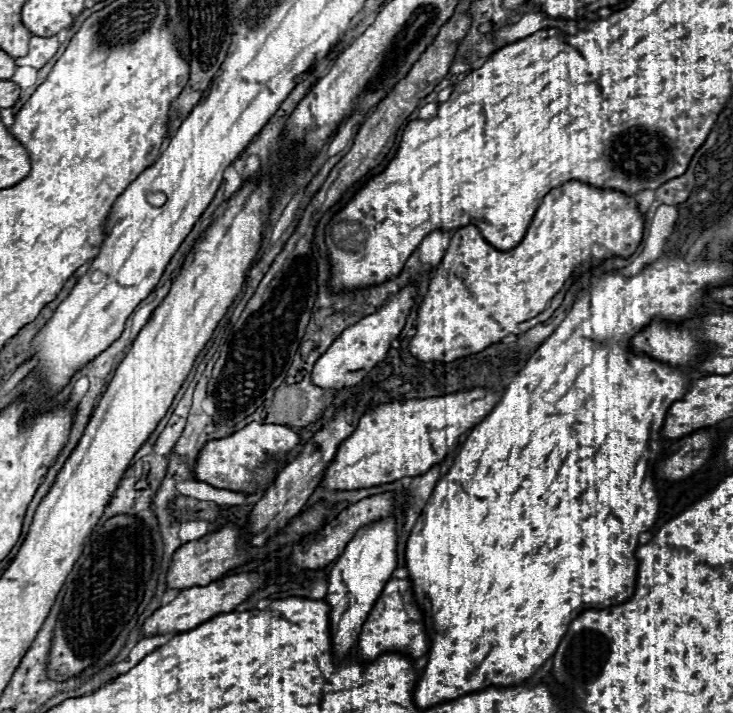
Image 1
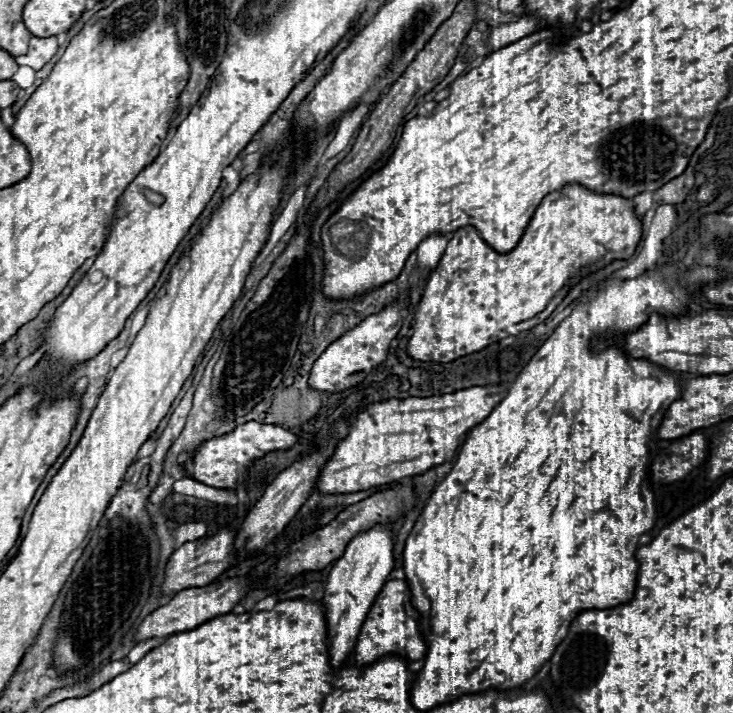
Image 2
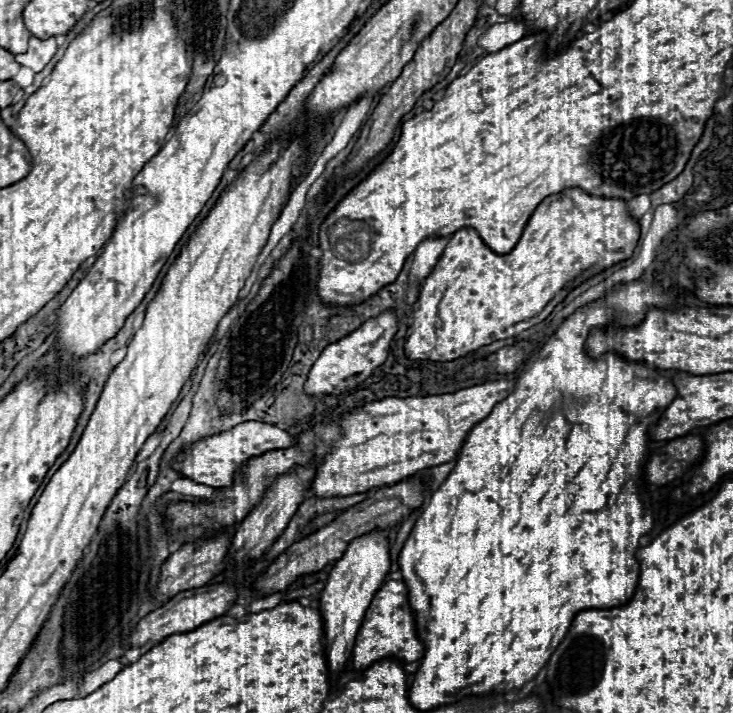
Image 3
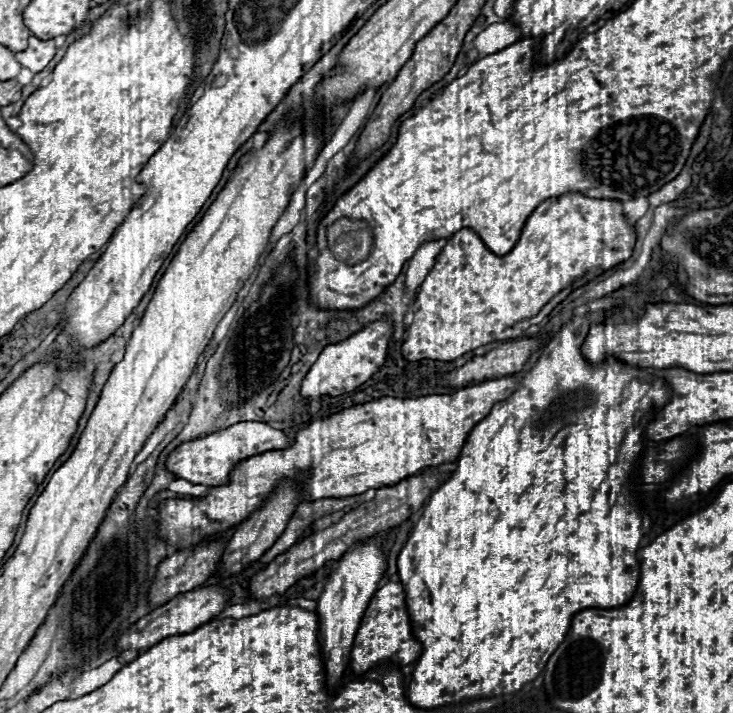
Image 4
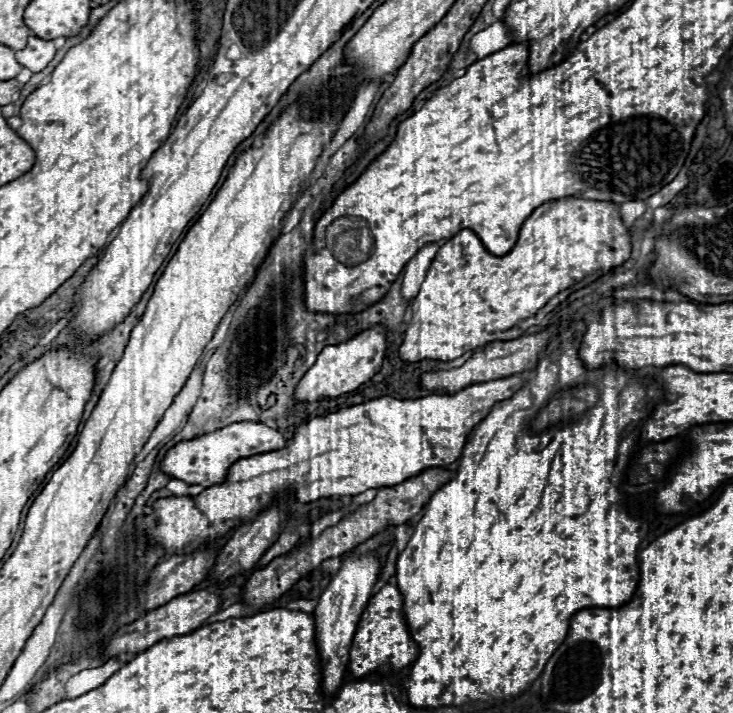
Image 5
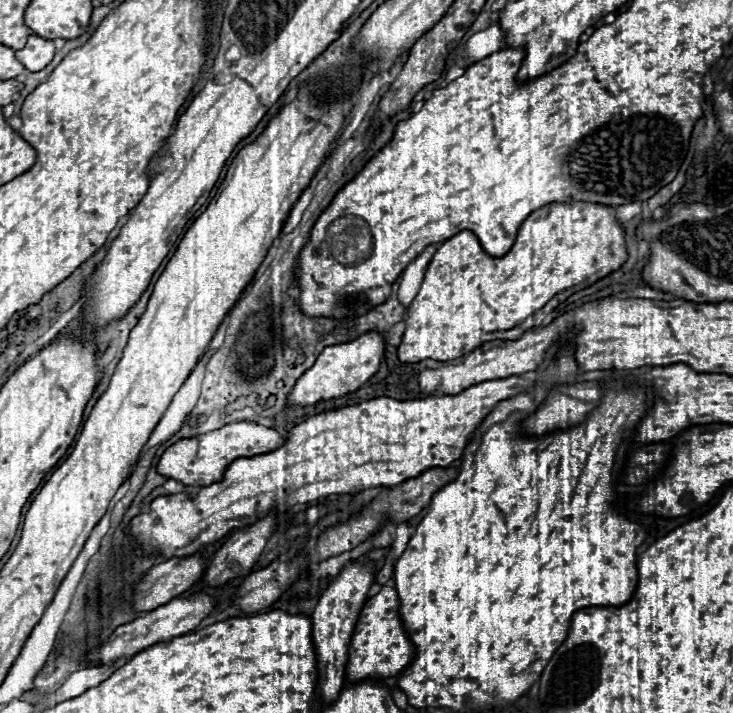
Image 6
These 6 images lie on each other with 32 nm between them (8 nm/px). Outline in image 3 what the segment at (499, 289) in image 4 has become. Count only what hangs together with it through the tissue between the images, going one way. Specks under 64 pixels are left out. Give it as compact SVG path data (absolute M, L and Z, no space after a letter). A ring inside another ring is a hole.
M566 188L560 194L546 196L528 220L522 240L508 254L492 252L474 228L462 228L452 234L444 254L434 266L432 274L426 278L420 298L414 304L414 322L410 326L412 334L406 340L406 356L410 360L436 360L450 362L466 356L482 346L504 339L504 330L518 322L524 322L554 298L566 282L582 274L582 270L602 262L604 268L628 260L638 244L640 224L628 212L628 202L622 198L592 196L582 188Z

